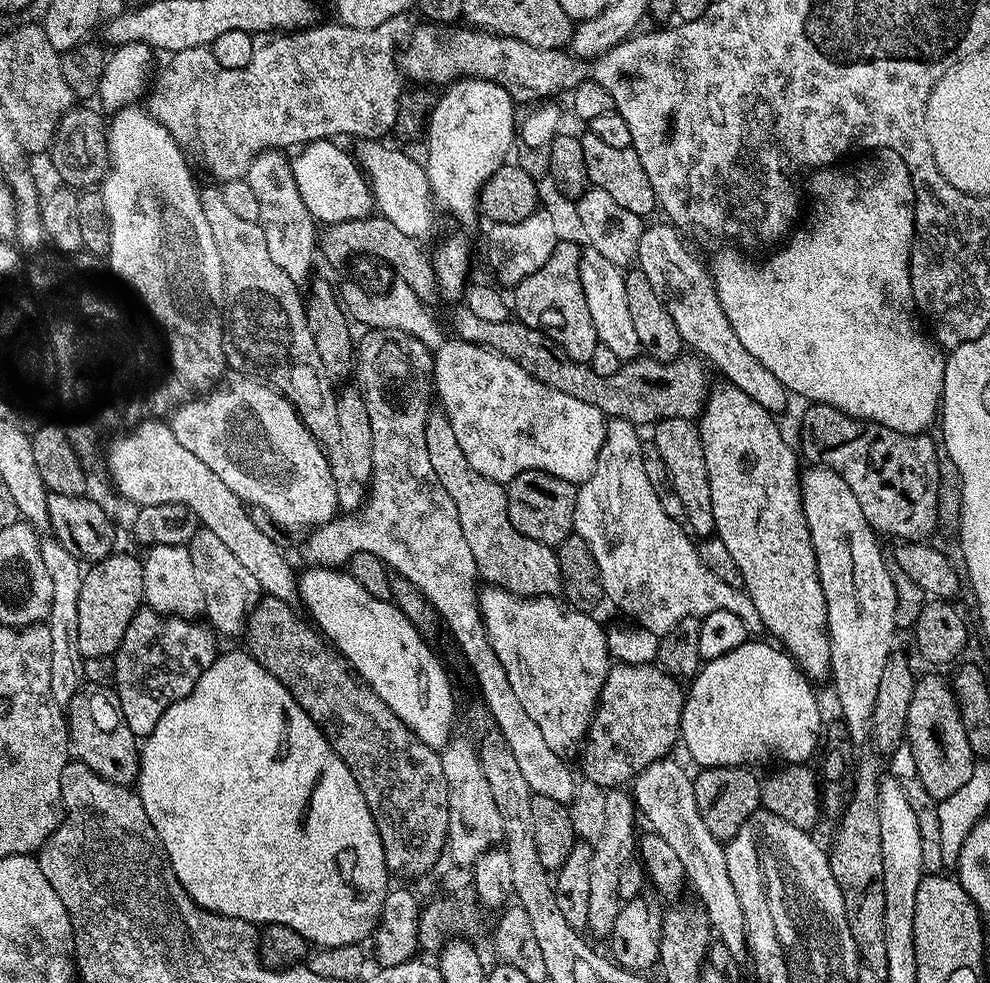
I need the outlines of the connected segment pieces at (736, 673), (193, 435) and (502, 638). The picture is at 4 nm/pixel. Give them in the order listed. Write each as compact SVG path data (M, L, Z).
M749 638L745 644L738 646L738 650L730 650L730 654L722 654L722 658L714 658L707 661L696 673L691 681L692 692L690 688L690 724L692 720L692 760L700 768L739 768L741 766L756 766L763 760L784 760L785 765L804 764L812 755L817 755L818 745L822 740L822 724L820 728L820 704L816 701L816 692L813 681L801 672L795 659L789 656L787 652L781 650L775 643L767 642L763 644L760 638Z
M236 374L233 376L236 376L233 380L225 379L223 382L217 383L207 394L201 395L204 396L201 400L189 399L172 413L170 423L174 430L174 438L178 438L178 442L182 442L182 446L186 446L186 450L198 454L198 459L201 462L206 462L206 466L210 466L210 470L214 470L214 474L218 474L218 478L222 478L222 482L226 482L226 486L230 486L230 490L234 490L234 494L238 494L240 500L251 506L262 506L262 510L266 510L266 514L270 514L270 518L274 518L274 522L280 527L292 530L295 529L295 524L327 525L337 515L340 503L334 486L334 474L330 470L330 462L326 458L324 449L314 438L314 434L310 434L310 430L304 425L302 418L296 412L296 407L285 399L280 392L251 375Z
M495 586L485 587L480 592L480 617L484 619L490 646L498 662L502 662L506 678L510 678L514 698L522 702L522 710L526 710L538 730L542 730L546 746L555 752L568 754L576 743L577 747L587 737L592 715L596 713L596 703L600 700L600 691L608 677L610 655L605 626L595 620L595 615L569 610L559 599L515 596Z

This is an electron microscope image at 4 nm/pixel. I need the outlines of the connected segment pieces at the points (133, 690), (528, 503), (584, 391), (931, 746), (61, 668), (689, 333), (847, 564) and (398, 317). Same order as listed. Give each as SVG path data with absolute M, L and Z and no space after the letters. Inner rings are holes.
M147 606L140 607L134 618L130 618L130 626L126 626L126 634L114 657L116 661L114 696L126 718L126 726L130 726L130 730L137 738L148 737L154 726L158 726L158 718L162 718L162 714L167 708L174 706L174 702L190 695L198 678L202 678L204 671L216 660L217 633L211 627L201 624L192 618L155 612L153 608Z
M548 472L518 474L506 485L508 517L514 530L518 530L518 534L539 544L558 546L567 536L573 535L572 523L576 509L576 489L577 485L570 483L569 480L551 476Z
M475 307L456 308L452 312L452 328L459 339L489 348L518 362L518 366L538 378L538 382L554 390L562 390L562 394L570 394L570 398L578 398L578 402L590 402L590 406L608 418L629 420L637 426L652 426L662 420L695 421L708 401L709 369L696 354L682 354L676 360L637 358L621 363L615 374L594 374L591 363L583 364L570 358L570 354L566 354L554 338L515 318L486 322Z
M923 676L917 679L914 686L914 698L910 698L908 711L908 728L916 732L940 732L940 740L916 740L912 744L912 756L916 759L916 776L920 784L933 796L933 801L939 802L950 798L954 790L958 790L970 779L974 757L972 747L966 738L966 726L960 717L960 707L956 704L956 695L952 692L952 685L940 676Z
M55 538L41 539L42 558L46 562L46 571L50 578L54 578L54 602L50 606L50 614L46 621L46 627L50 630L50 694L54 694L54 702L61 706L76 697L81 691L84 680L84 660L76 643L78 642L78 600L82 594L82 582L85 569L81 561L66 546L62 546Z
M663 223L645 227L639 243L637 265L670 310L678 334L682 334L685 345L693 353L703 357L713 369L716 367L727 383L742 390L742 394L758 402L758 406L768 412L780 414L790 401L788 389L778 382L778 378L774 378L774 374L770 374L770 370L766 370L766 366L762 366L762 362L758 362L758 358L754 358L754 354L750 354L750 350L746 350L746 346L742 346L738 334L734 334L734 326L730 326L730 318L726 316L722 302L718 300L716 282L705 261L703 264L684 245L681 233L671 223Z
M817 466L817 468L812 468L803 473L801 482L800 482L800 493L804 496L804 513L806 514L806 526L810 530L810 538L812 539L812 545L814 546L814 554L816 555L816 561L818 562L818 578L822 582L822 590L824 591L824 597L826 598L826 612L828 614L828 637L830 638L830 648L832 654L832 674L830 677L830 684L833 684L836 687L836 700L840 703L840 712L839 715L842 717L845 724L848 726L848 733L853 738L853 741L861 742L860 740L867 741L872 734L872 719L874 718L874 706L876 699L878 698L878 685L882 679L882 670L886 666L886 662L891 658L894 645L892 643L896 640L896 584L892 581L892 572L893 569L890 567L888 569L888 564L884 561L884 556L880 553L880 544L881 541L878 539L877 533L872 531L872 527L866 522L866 514L862 514L862 506L858 506L858 498L854 498L854 490L850 490L850 486L846 486L846 482L841 478L840 474L835 472L833 468L826 468L823 466Z
M348 280L344 285L339 285L338 295L349 317L357 325L360 323L361 329L398 330L418 338L418 342L422 342L429 350L440 349L444 345L446 333L440 329L439 322L428 313L429 305L420 300L418 294L414 294L414 290L410 290L410 286L406 286L406 282L396 280L393 285L385 296L379 296L378 293L367 292L362 285Z

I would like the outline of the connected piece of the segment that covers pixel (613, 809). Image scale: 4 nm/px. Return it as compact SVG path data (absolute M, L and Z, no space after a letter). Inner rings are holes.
M624 790L605 791L606 798L606 824L602 834L592 849L592 861L590 862L590 907L588 909L587 931L596 936L608 938L614 930L614 922L617 921L622 905L618 894L618 882L622 878L622 870L633 863L638 852L638 836L636 832L636 820L638 821L638 809L635 799Z

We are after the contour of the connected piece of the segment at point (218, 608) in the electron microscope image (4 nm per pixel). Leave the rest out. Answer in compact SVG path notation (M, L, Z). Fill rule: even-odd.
M201 527L186 547L194 562L194 575L198 577L202 594L206 598L204 616L207 623L221 637L236 636L239 632L241 635L245 631L248 615L256 609L256 605L262 599L254 574L248 573L242 567L242 562L238 562L238 558L230 554L230 549L219 540L218 534L214 534L209 528Z

